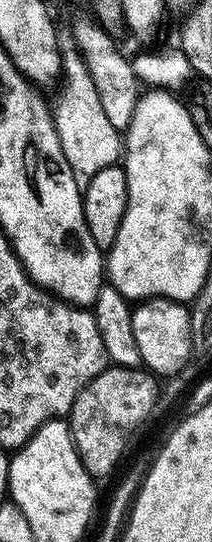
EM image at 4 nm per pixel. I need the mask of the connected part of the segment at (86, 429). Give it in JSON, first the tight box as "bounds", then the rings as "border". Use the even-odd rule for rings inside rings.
{"bounds":[69,367,161,478],"border":[[[104,367],[93,382],[89,382],[77,394],[69,413],[71,437],[85,470],[93,478],[107,476],[119,464],[127,439],[143,424],[143,419],[155,408],[155,395],[161,392],[152,373],[137,368]]]}

